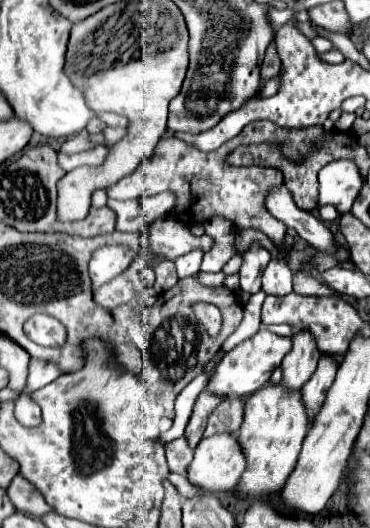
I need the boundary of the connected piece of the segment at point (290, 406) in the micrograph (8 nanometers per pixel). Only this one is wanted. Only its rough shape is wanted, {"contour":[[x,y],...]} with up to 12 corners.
{"contour":[[267,384],[245,400],[239,490],[283,488],[309,414],[301,390]]}

